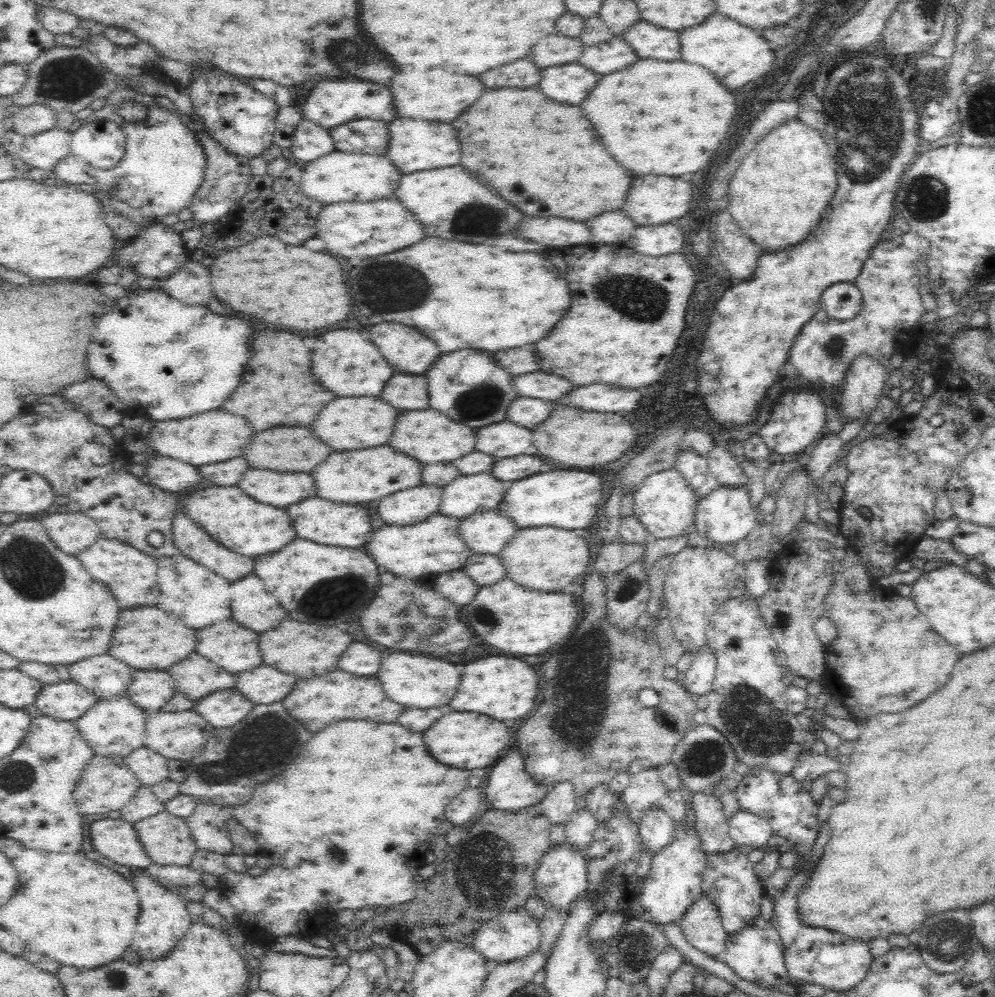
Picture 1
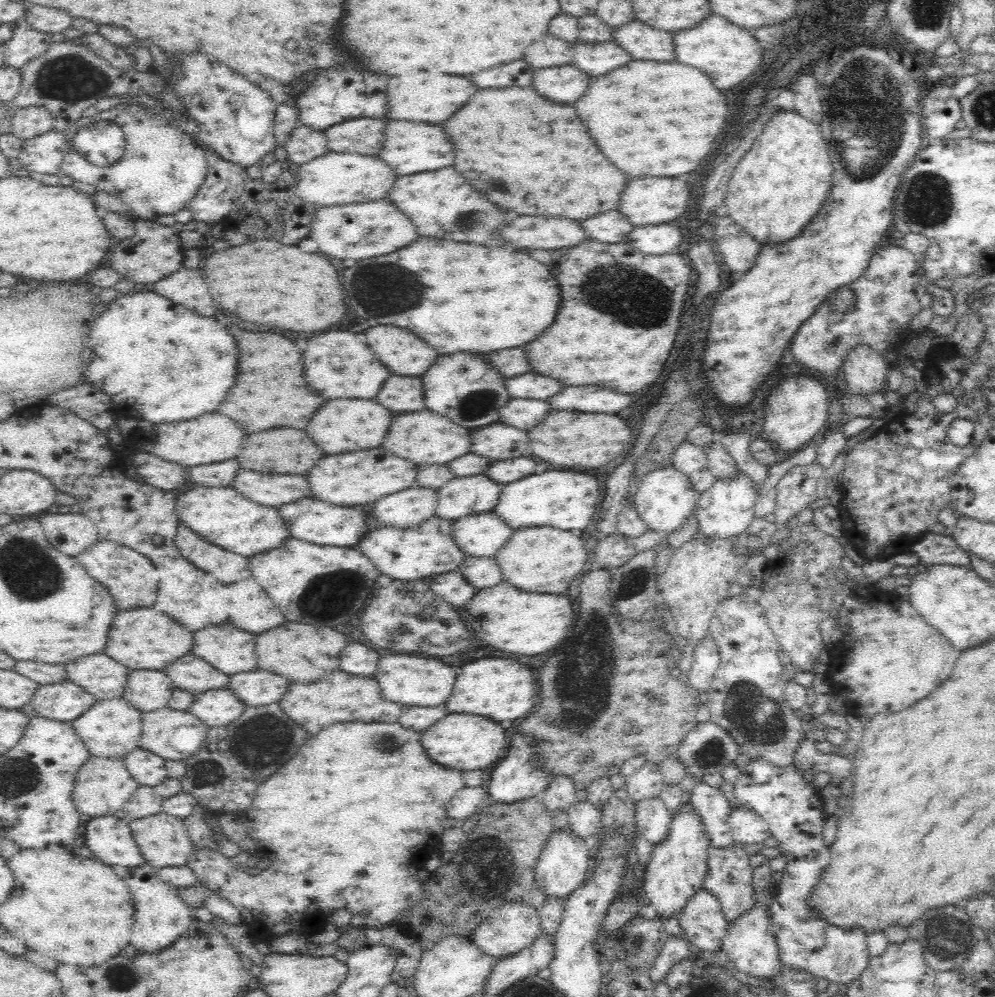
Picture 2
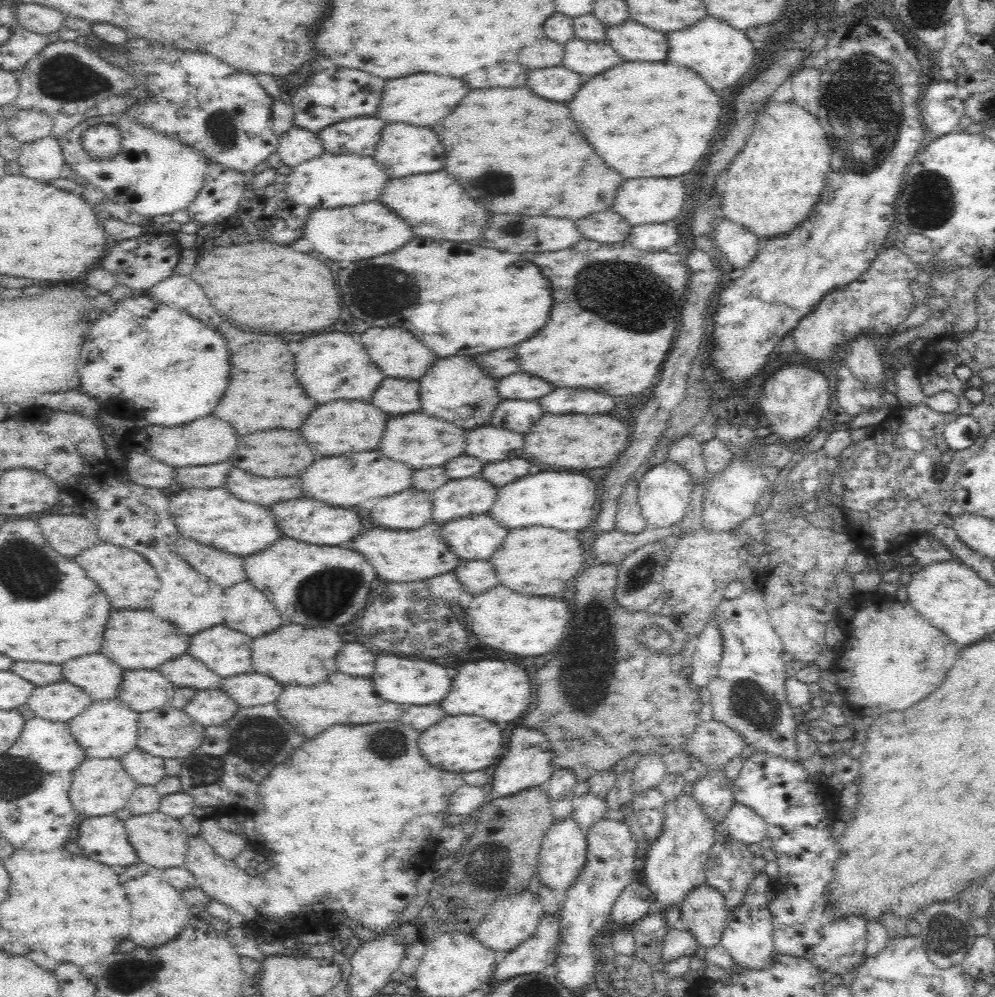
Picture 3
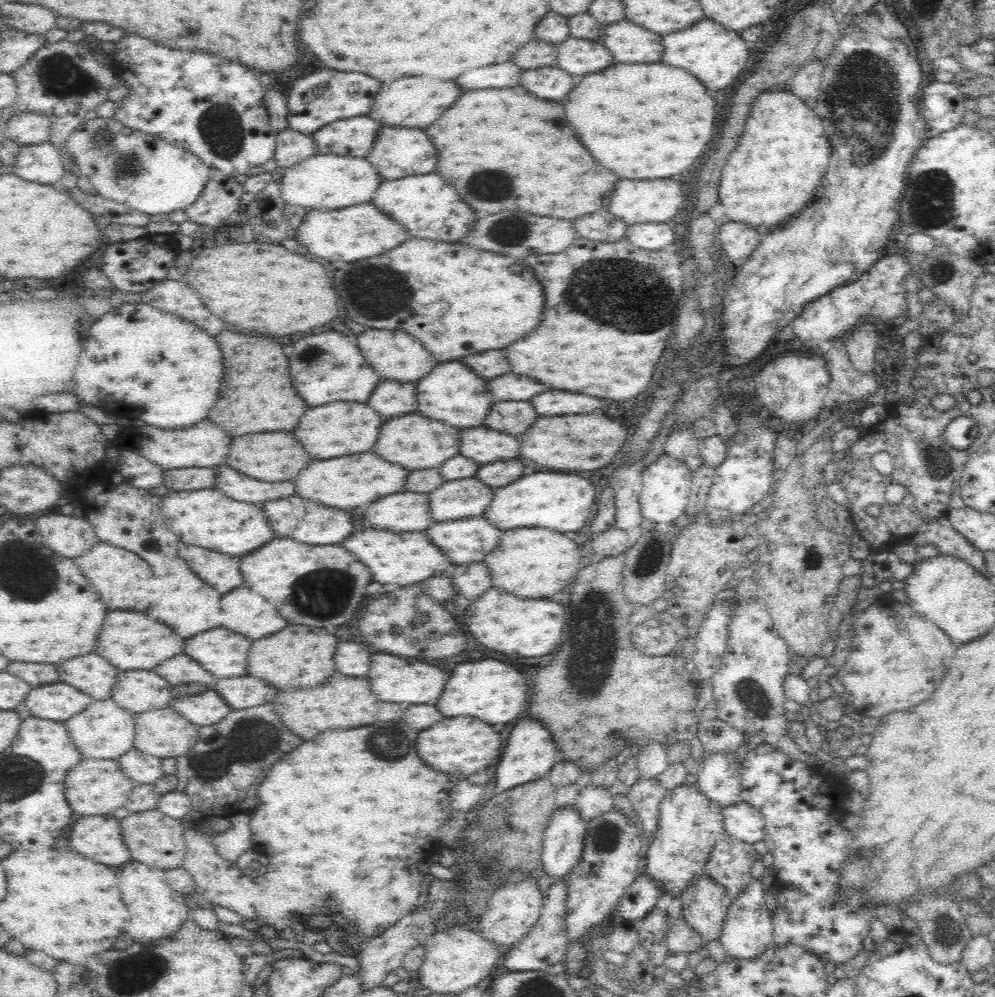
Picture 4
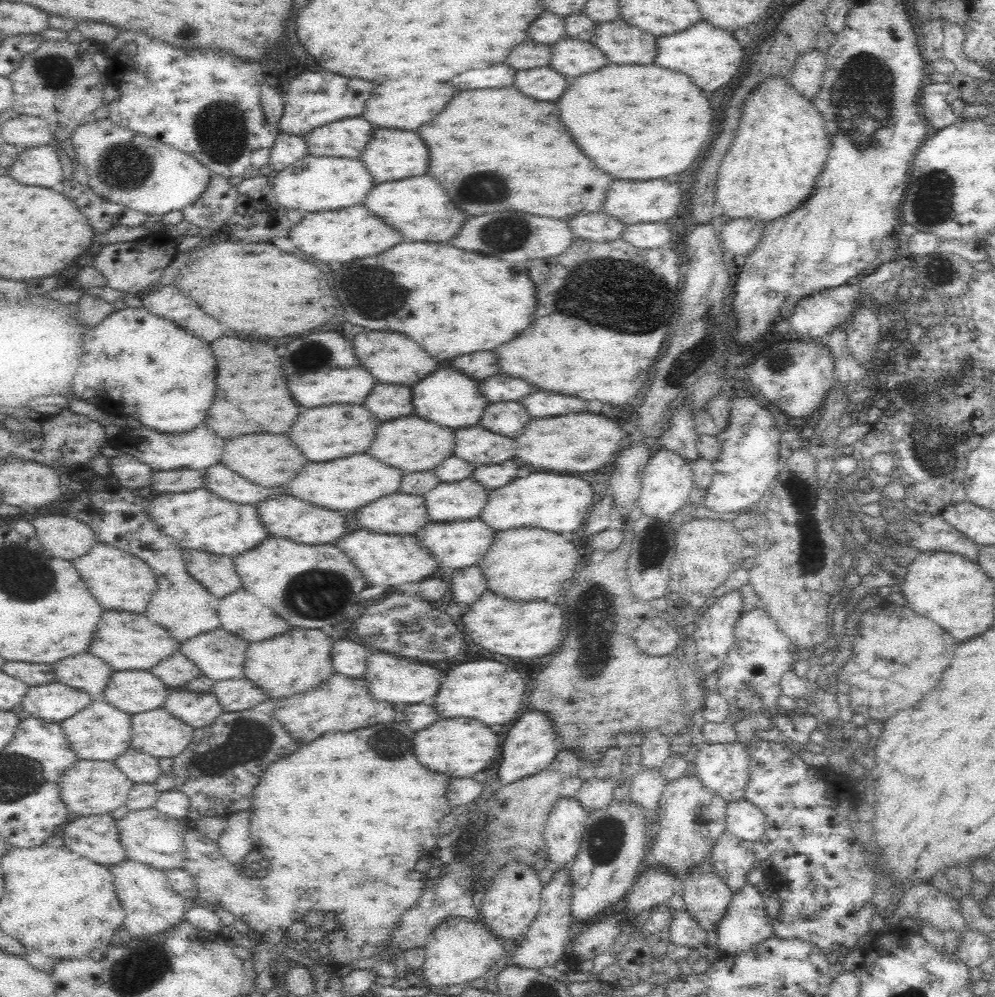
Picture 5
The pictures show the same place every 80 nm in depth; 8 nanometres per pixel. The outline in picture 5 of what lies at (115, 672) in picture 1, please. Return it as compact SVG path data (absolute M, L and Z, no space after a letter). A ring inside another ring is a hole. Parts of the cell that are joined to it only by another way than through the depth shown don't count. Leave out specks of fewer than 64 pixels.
M76 654L64 658L54 664L54 670L56 683L88 692L93 699L99 699L106 688L106 682L112 676L110 666L92 654Z

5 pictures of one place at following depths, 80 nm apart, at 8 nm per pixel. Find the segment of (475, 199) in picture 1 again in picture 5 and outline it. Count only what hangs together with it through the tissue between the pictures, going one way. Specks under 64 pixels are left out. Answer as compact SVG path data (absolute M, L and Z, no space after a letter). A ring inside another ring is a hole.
M416 176L410 180L398 180L398 182L386 182L378 184L370 190L370 194L364 200L364 206L376 214L382 222L386 222L392 228L398 228L398 232L412 240L412 242L442 242L456 234L460 224L464 224L466 214L462 214L456 206L450 204L448 196L436 184L430 176Z

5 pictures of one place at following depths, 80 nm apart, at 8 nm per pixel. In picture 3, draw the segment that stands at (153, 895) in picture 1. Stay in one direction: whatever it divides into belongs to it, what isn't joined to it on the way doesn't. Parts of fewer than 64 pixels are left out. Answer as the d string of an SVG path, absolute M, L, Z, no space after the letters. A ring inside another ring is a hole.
M140 861L138 864L124 868L124 872L120 874L120 884L124 886L130 906L132 906L132 924L130 924L132 942L136 942L142 948L152 948L152 946L160 946L172 940L176 934L184 930L191 916L189 908L180 896L180 892L176 892L168 882L164 882L162 870L142 864Z

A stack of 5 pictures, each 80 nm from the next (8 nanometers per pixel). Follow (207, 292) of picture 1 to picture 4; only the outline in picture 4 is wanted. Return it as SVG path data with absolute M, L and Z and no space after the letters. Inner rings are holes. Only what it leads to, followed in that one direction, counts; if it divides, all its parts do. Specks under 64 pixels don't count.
M165 279L154 288L140 293L140 296L142 303L192 322L202 330L206 330L210 336L216 336L224 330L224 322L218 316L210 314L192 288L182 280Z

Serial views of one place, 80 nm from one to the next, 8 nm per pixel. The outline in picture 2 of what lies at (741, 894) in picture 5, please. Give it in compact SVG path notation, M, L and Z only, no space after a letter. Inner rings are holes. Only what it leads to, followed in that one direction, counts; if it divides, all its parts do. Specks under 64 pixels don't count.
M768 864L753 869L752 893L754 893L754 906L749 908L739 918L727 926L726 934L722 938L720 952L728 956L728 961L736 964L739 975L744 979L757 980L758 978L774 978L780 974L780 959L778 945L774 936L774 928L769 920L764 897L768 894L771 874Z

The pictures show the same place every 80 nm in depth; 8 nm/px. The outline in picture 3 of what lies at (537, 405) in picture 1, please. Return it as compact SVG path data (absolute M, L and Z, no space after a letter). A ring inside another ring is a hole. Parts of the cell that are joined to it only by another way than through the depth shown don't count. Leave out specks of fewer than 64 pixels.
M501 400L492 410L490 424L512 432L528 432L540 416L544 416L544 412L536 401Z

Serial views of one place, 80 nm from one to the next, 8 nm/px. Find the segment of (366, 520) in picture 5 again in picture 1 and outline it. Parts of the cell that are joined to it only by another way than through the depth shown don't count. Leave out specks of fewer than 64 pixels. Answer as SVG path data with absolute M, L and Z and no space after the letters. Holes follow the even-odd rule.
M420 484L386 496L378 504L378 518L386 524L410 526L437 512L442 487Z

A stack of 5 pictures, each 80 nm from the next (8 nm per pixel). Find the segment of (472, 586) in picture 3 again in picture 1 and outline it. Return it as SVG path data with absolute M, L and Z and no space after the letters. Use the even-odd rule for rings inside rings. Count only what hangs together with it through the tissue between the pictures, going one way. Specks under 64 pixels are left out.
M472 554L462 566L462 571L481 588L497 584L506 575L506 568L497 555Z

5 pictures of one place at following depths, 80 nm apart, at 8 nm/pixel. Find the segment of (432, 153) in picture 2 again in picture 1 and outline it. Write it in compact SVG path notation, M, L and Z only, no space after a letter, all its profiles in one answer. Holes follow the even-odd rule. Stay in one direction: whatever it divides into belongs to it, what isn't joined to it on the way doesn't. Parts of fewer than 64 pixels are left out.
M396 118L387 124L387 129L388 146L386 146L387 150L384 155L403 175L423 170L448 168L448 166L458 164L458 160L460 160L460 144L458 144L456 134L452 132L450 124Z

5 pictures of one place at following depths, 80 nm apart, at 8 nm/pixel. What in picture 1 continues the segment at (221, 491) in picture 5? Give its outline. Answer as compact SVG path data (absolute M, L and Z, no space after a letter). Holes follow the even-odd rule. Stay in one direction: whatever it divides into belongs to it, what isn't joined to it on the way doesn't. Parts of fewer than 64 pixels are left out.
M244 470L238 480L238 487L246 494L252 494L256 502L273 507L285 508L316 494L310 474L294 472L266 472L266 470Z

